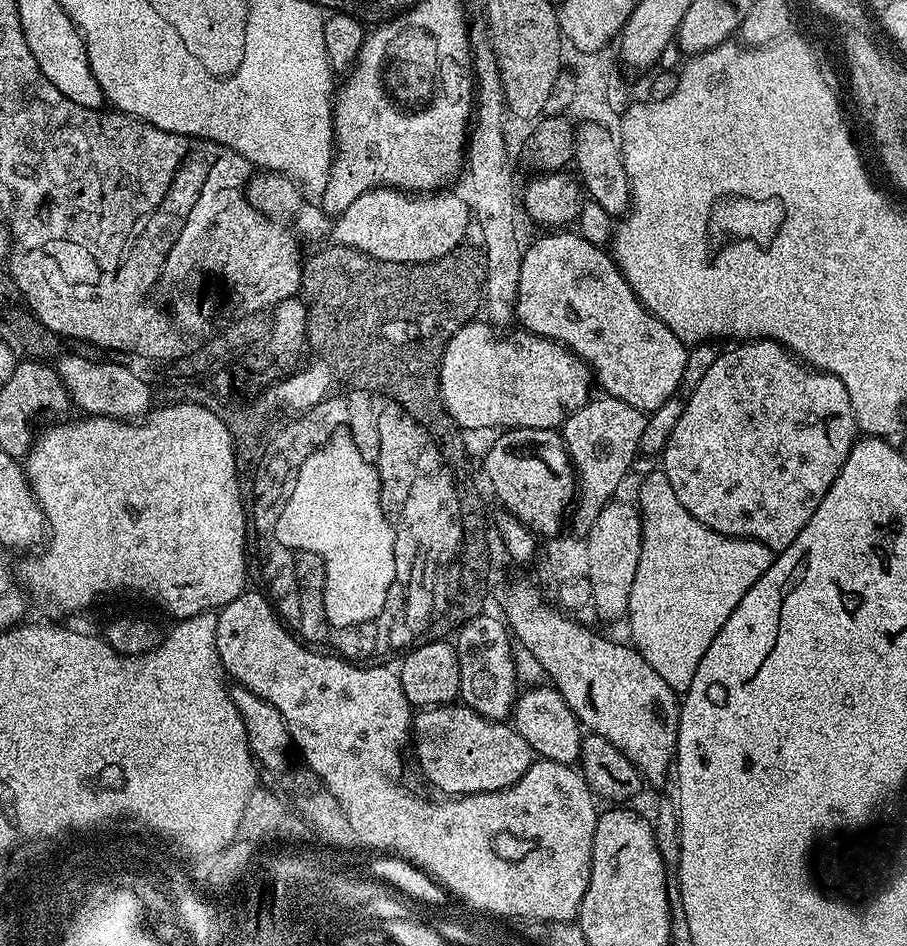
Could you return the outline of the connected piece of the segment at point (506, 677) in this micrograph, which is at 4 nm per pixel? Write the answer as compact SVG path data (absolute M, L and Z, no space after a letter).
M481 614L479 616L472 617L467 624L463 625L455 633L454 636L454 647L456 650L456 657L458 658L458 670L460 671L460 695L459 699L462 701L465 708L473 708L477 714L488 717L489 720L499 720L501 722L507 721L509 717L513 715L516 698L518 695L518 681L515 672L515 662L514 654L512 653L512 647L514 645L513 639L510 637L509 629L506 627L505 621L503 619L497 618L495 620L495 615L492 614Z

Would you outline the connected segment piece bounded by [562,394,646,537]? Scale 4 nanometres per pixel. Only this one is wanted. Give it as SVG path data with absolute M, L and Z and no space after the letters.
M603 394L589 399L578 410L568 413L562 425L564 448L572 459L578 495L570 512L570 528L577 537L588 534L594 526L596 513L616 492L616 464L628 464L638 456L640 440L644 437L645 413L613 396Z

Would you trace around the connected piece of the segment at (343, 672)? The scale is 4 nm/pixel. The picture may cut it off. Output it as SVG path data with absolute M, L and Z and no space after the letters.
M249 590L234 598L223 608L219 609L216 618L216 649L220 655L220 667L229 677L233 676L235 683L252 691L258 698L264 699L277 708L278 714L285 720L291 736L291 743L295 751L300 751L303 767L312 772L328 789L336 804L349 819L349 826L358 845L365 844L376 854L387 854L403 859L413 867L420 869L427 877L431 877L440 888L449 888L454 896L467 896L472 903L480 904L480 907L495 909L496 912L519 913L529 916L549 916L559 919L565 916L578 916L580 903L588 889L590 882L590 870L592 869L592 847L594 846L594 830L598 815L597 797L584 781L583 775L571 764L559 764L553 760L537 759L528 767L526 774L518 778L509 788L503 788L497 792L479 792L473 796L461 796L459 798L440 798L435 804L432 800L423 800L415 796L408 788L400 785L400 775L404 772L404 747L410 744L410 729L414 714L405 708L404 696L401 696L400 688L396 680L382 671L359 672L353 668L347 668L344 664L336 663L336 659L321 660L312 656L303 649L301 641L282 623L273 601L269 600L265 593L257 590Z

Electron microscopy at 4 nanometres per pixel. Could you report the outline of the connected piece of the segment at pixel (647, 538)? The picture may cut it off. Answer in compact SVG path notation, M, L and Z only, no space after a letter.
M662 470L650 473L641 482L638 511L644 537L634 586L630 586L626 625L632 631L636 651L654 666L666 686L683 694L694 670L698 670L698 662L702 662L702 654L710 650L710 642L726 626L734 606L770 570L774 553L757 540L723 536L702 526L678 502L678 494Z

